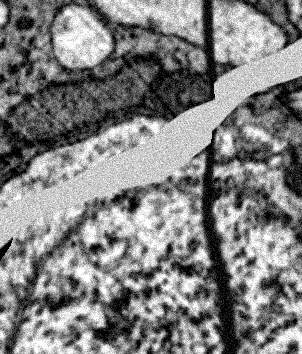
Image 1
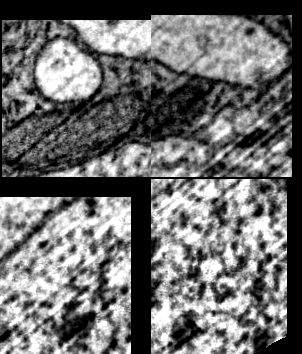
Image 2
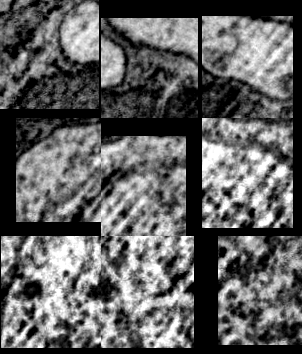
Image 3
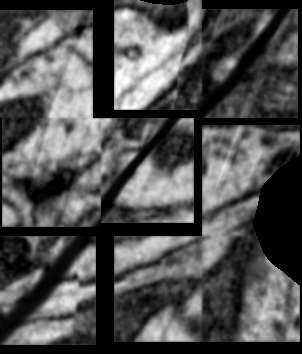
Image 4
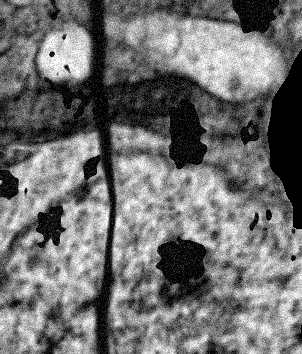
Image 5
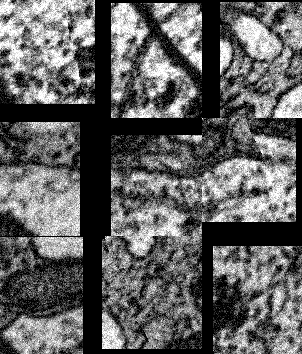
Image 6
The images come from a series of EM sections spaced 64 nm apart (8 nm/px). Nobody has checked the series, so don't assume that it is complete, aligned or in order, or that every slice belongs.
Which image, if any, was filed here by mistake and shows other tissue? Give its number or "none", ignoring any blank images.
4

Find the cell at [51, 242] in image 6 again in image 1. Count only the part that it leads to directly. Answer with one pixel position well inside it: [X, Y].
[79, 41]

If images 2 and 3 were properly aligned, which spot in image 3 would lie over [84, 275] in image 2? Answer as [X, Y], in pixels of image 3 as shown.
[107, 239]

